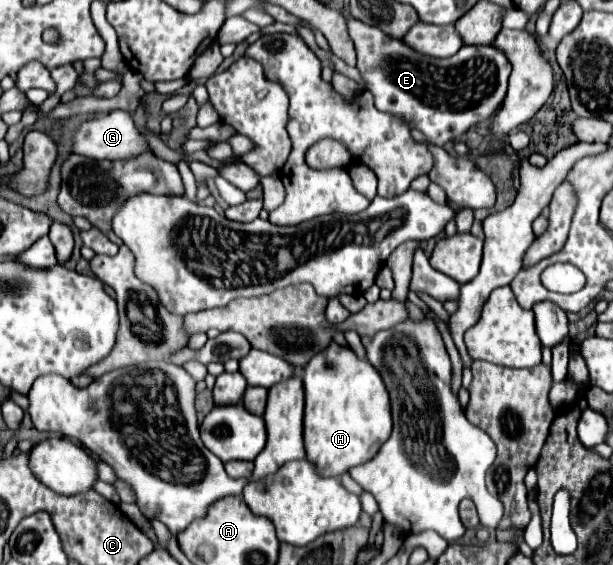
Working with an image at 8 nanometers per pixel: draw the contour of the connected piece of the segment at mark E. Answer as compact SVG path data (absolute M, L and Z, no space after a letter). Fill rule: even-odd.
M354 18L348 20L348 30L356 44L358 70L362 72L368 90L374 94L376 108L380 112L388 112L404 120L410 130L420 130L426 136L426 140L434 146L444 146L446 142L452 142L454 138L464 134L468 128L492 118L506 98L508 76L512 66L508 64L508 58L500 54L494 46L462 46L454 56L442 60L422 56L412 48L404 46L400 40L392 40L378 28L366 26Z

